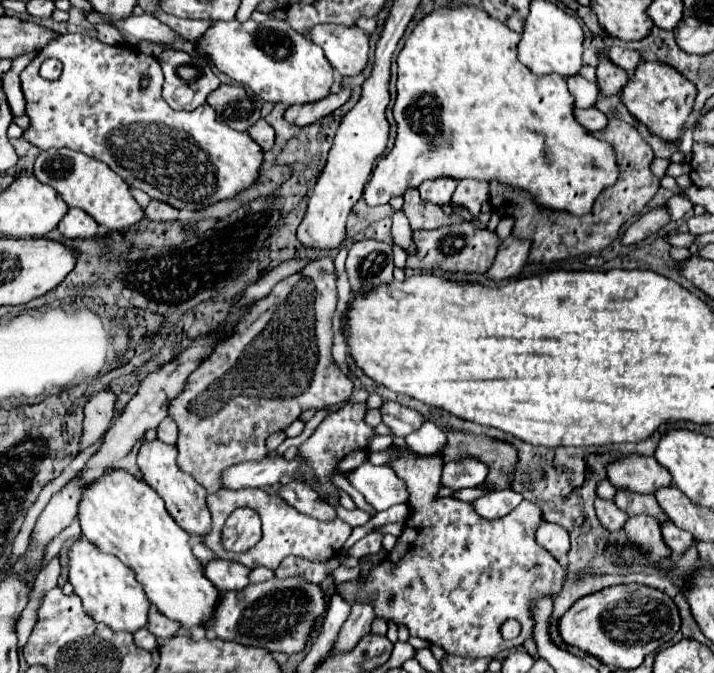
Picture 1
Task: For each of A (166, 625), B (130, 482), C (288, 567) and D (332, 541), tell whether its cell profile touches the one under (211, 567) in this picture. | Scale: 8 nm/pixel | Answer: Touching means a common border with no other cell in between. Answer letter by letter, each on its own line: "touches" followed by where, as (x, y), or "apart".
A: apart
B: touches (209, 580)
C: apart
D: touches (235, 562)

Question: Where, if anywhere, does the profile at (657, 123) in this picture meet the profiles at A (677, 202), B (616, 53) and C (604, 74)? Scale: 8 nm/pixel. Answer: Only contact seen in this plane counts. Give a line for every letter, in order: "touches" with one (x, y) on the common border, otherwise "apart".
A: apart
B: touches (637, 67)
C: touches (625, 85)

